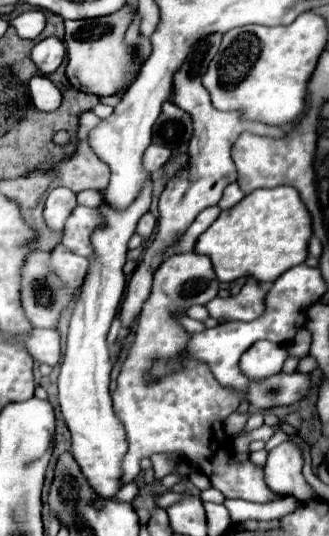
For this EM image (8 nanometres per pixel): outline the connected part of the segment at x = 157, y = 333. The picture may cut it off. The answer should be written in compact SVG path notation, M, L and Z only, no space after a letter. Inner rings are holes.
M194 252L174 254L154 272L152 290L142 306L132 348L120 368L118 386L112 392L114 414L122 422L128 442L128 454L122 460L122 485L140 474L140 462L144 458L152 458L154 454L182 454L184 460L188 458L190 464L206 474L212 486L226 498L262 504L280 500L284 498L282 494L270 494L270 490L266 490L262 478L264 466L250 460L238 462L234 458L234 442L224 430L224 420L236 412L244 394L216 382L206 362L186 358L190 334L178 322L178 316L184 316L194 304L208 304L218 294L218 288L220 284L214 278L210 260ZM162 358L180 358L182 368L174 374L166 374L166 378L158 378L158 382L146 382L146 370L150 370L154 362L162 362Z

